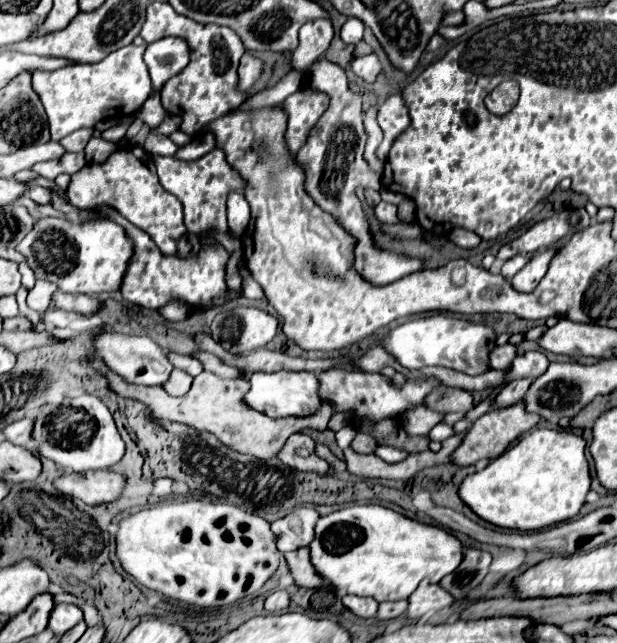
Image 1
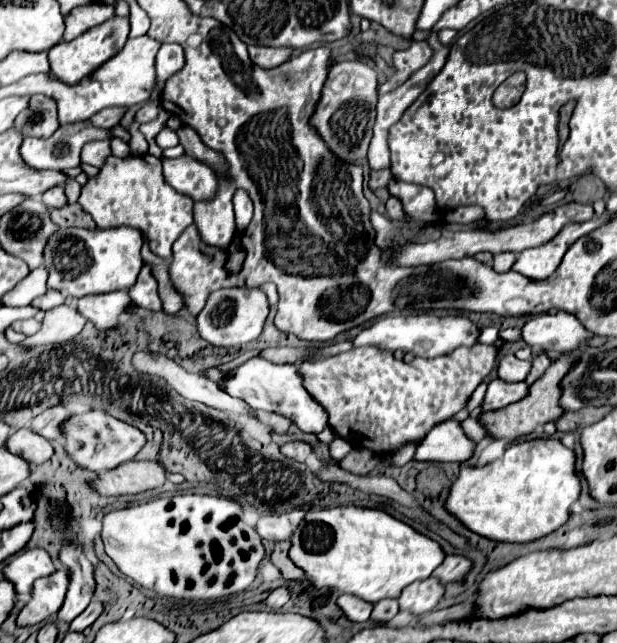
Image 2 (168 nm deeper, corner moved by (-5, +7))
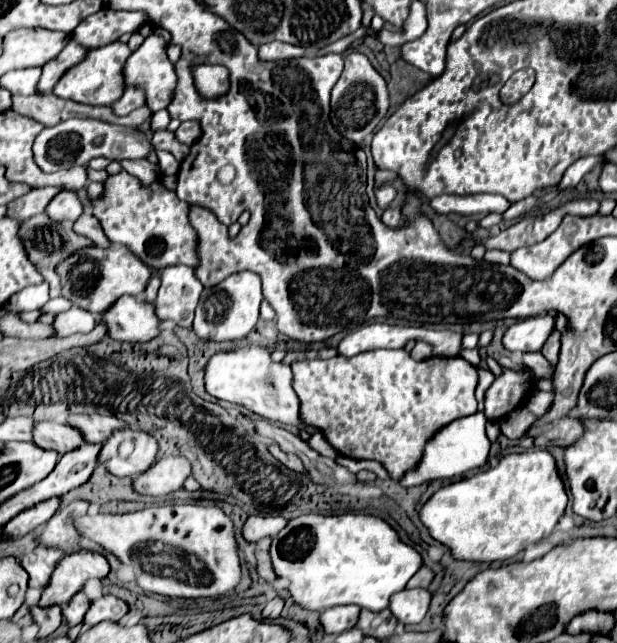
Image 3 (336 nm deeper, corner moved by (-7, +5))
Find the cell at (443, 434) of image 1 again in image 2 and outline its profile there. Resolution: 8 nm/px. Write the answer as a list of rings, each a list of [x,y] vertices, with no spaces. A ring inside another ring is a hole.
[[[467,418],[465,422],[461,422],[461,426],[465,428],[465,432],[467,432],[467,436],[469,436],[469,438],[473,438],[475,442],[479,442],[477,438],[481,436],[481,432],[483,432],[483,426],[481,426],[477,420],[473,422],[473,420],[469,420],[469,418]]]

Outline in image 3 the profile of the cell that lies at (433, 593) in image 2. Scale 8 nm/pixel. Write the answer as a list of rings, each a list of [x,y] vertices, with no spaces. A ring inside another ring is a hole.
[[[415,588],[415,590],[401,590],[395,594],[389,602],[389,610],[401,624],[419,624],[427,610],[429,610],[429,600],[431,594],[425,588]]]

